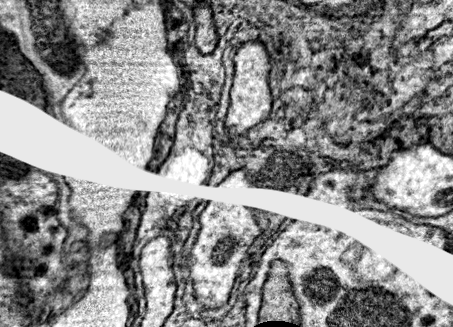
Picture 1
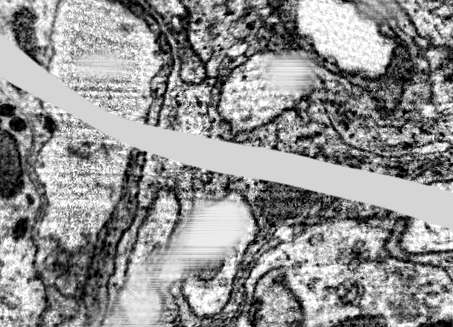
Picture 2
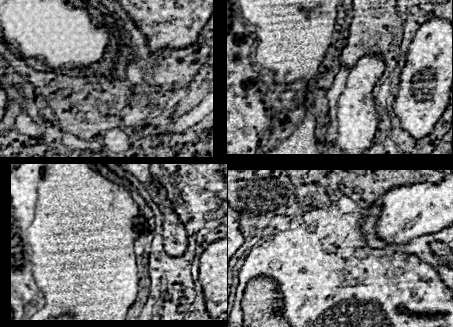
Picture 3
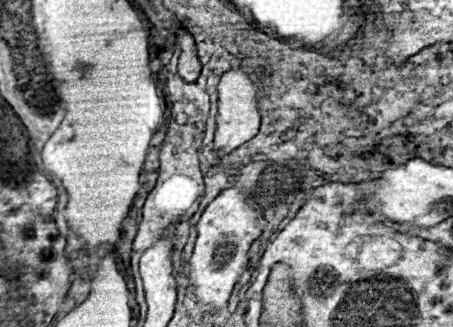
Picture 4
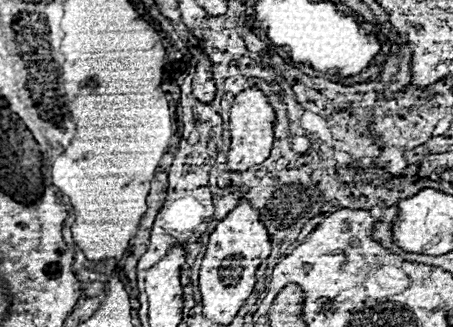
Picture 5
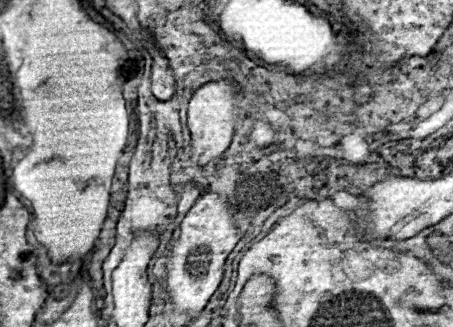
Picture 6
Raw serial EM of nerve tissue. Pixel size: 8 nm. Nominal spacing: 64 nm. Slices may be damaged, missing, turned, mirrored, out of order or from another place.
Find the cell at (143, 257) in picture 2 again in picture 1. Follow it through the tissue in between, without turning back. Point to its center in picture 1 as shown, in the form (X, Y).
(155, 259)

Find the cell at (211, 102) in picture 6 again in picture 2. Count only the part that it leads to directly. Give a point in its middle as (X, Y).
(255, 93)

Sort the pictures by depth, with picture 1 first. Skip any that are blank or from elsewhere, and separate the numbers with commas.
1, 4, 5, 6, 3, 2

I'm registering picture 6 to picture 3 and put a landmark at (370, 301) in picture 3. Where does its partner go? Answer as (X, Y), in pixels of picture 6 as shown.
(369, 295)

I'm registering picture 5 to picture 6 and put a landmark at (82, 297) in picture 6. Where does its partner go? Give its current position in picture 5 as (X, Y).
(116, 296)

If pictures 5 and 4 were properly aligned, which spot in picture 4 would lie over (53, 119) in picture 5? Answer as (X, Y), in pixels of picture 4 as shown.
(41, 104)

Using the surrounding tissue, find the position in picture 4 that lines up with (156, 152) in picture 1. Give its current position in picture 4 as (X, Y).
(143, 183)

